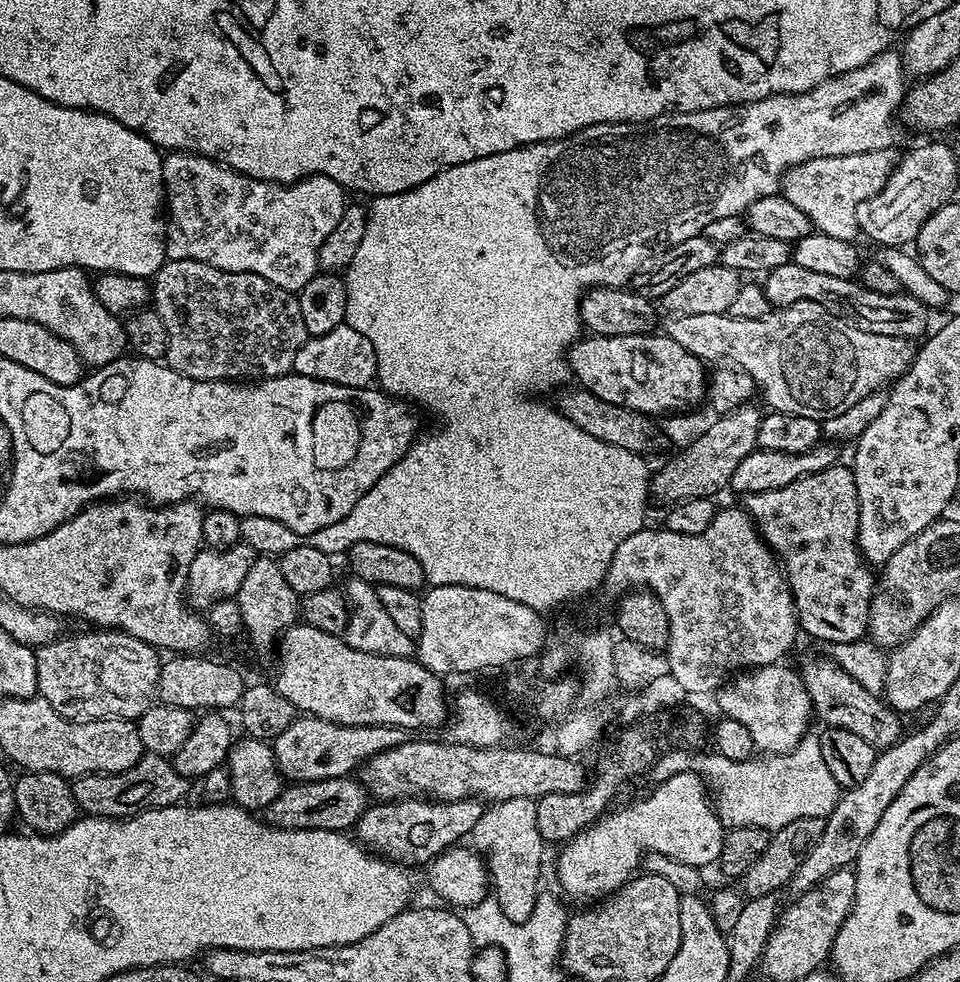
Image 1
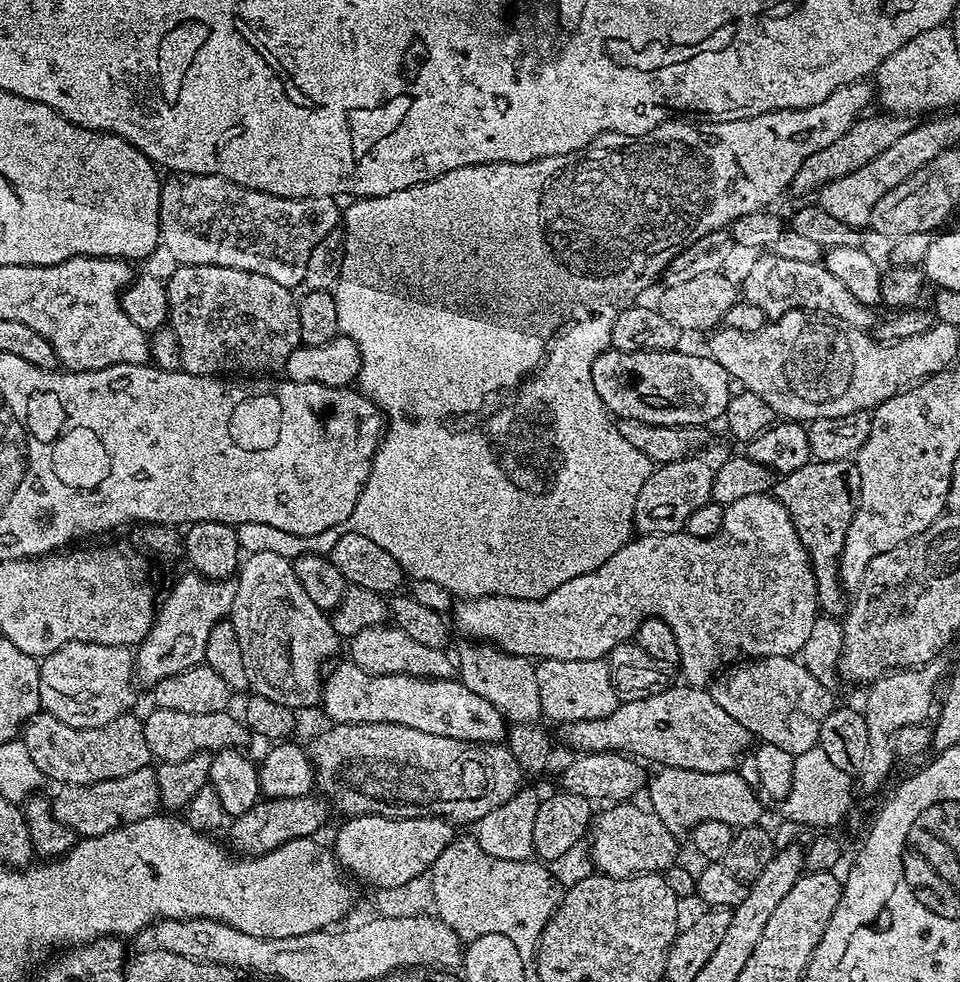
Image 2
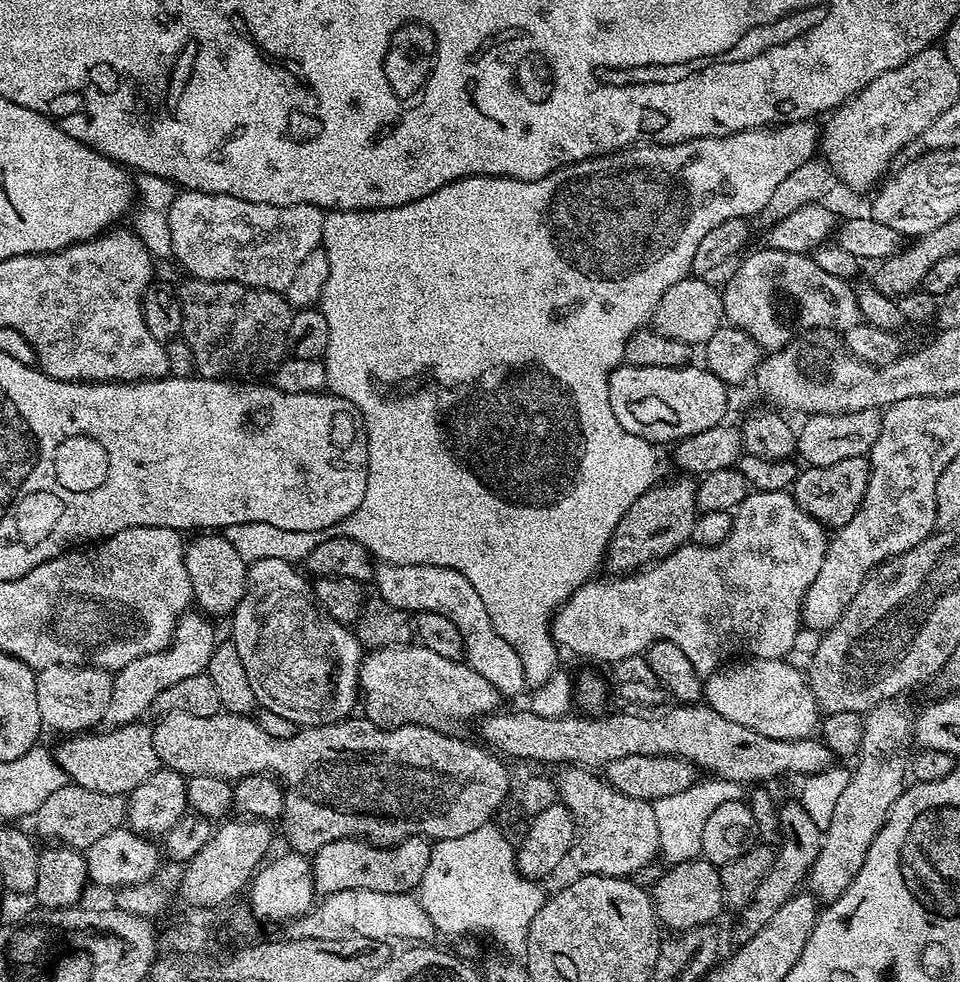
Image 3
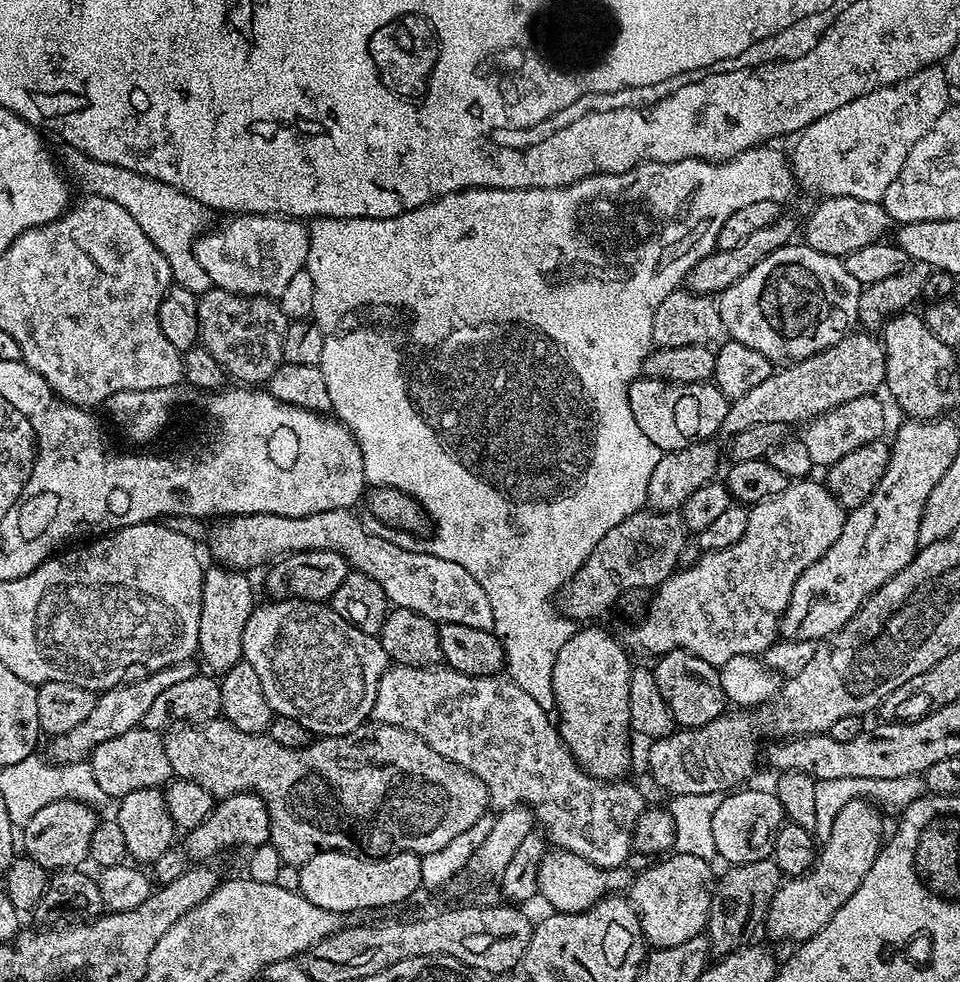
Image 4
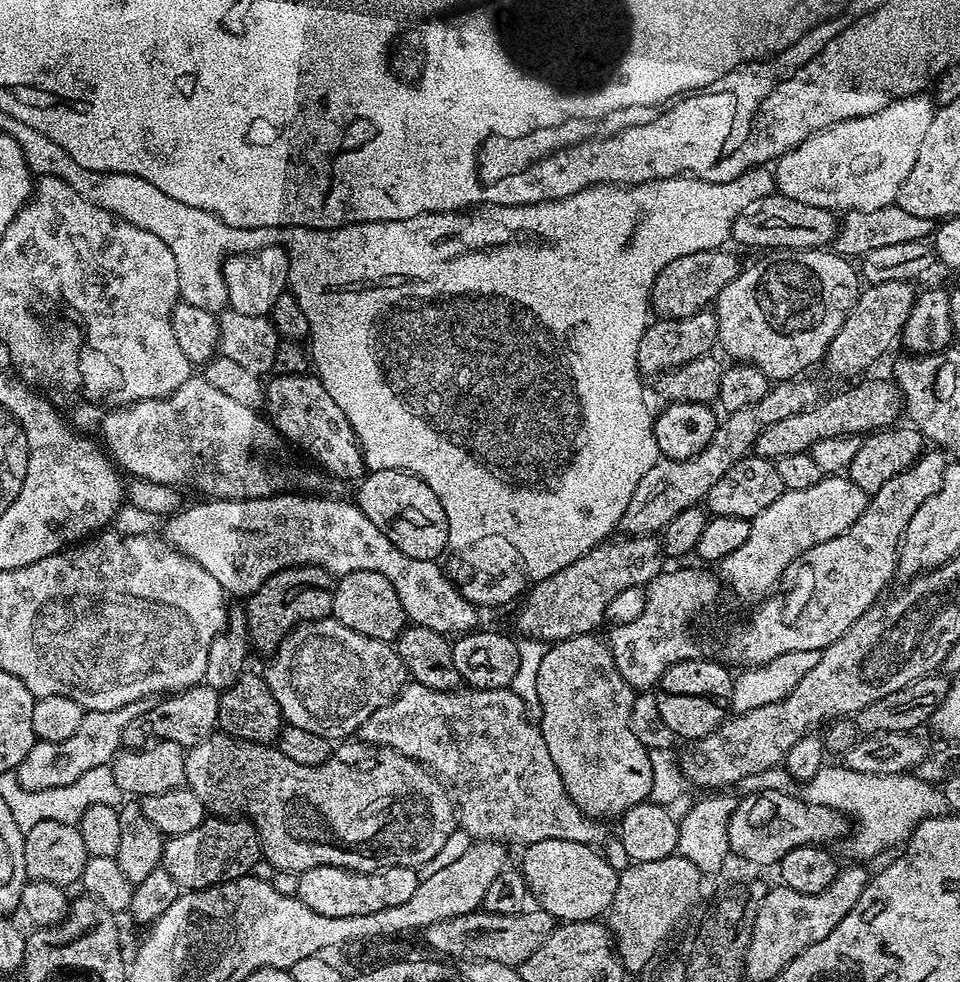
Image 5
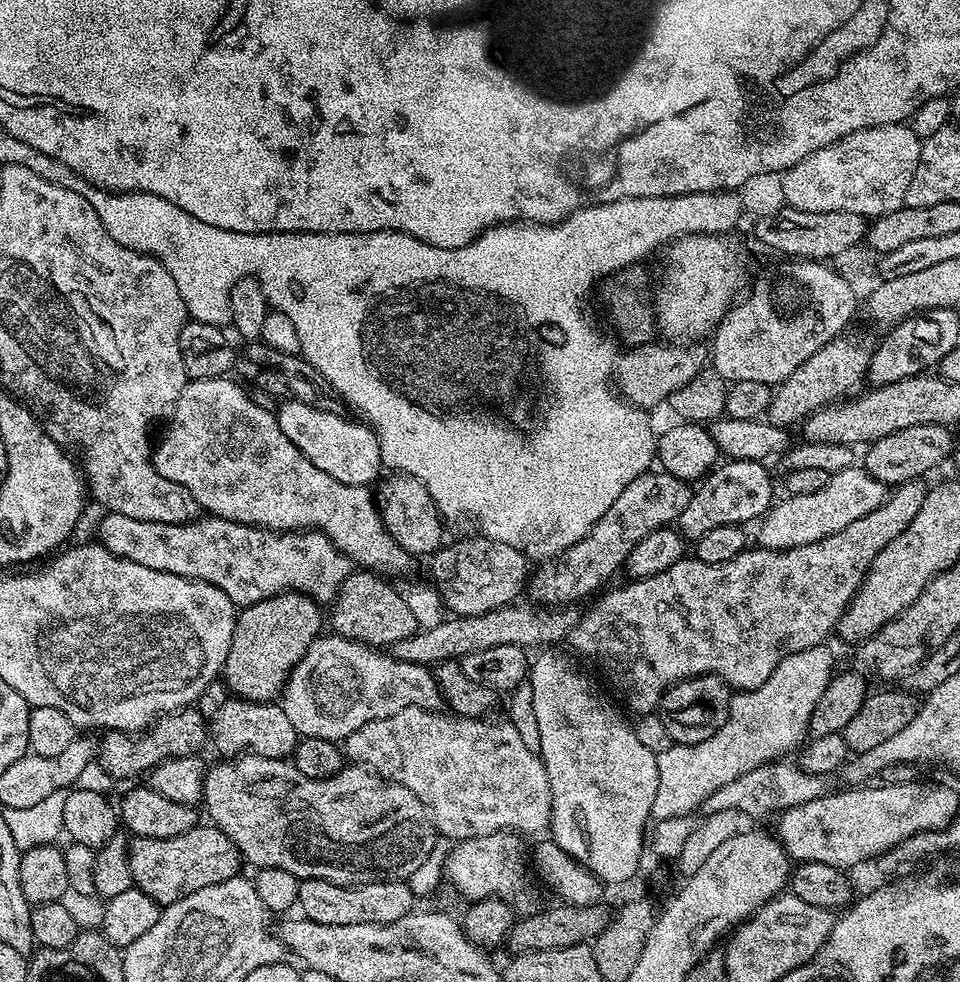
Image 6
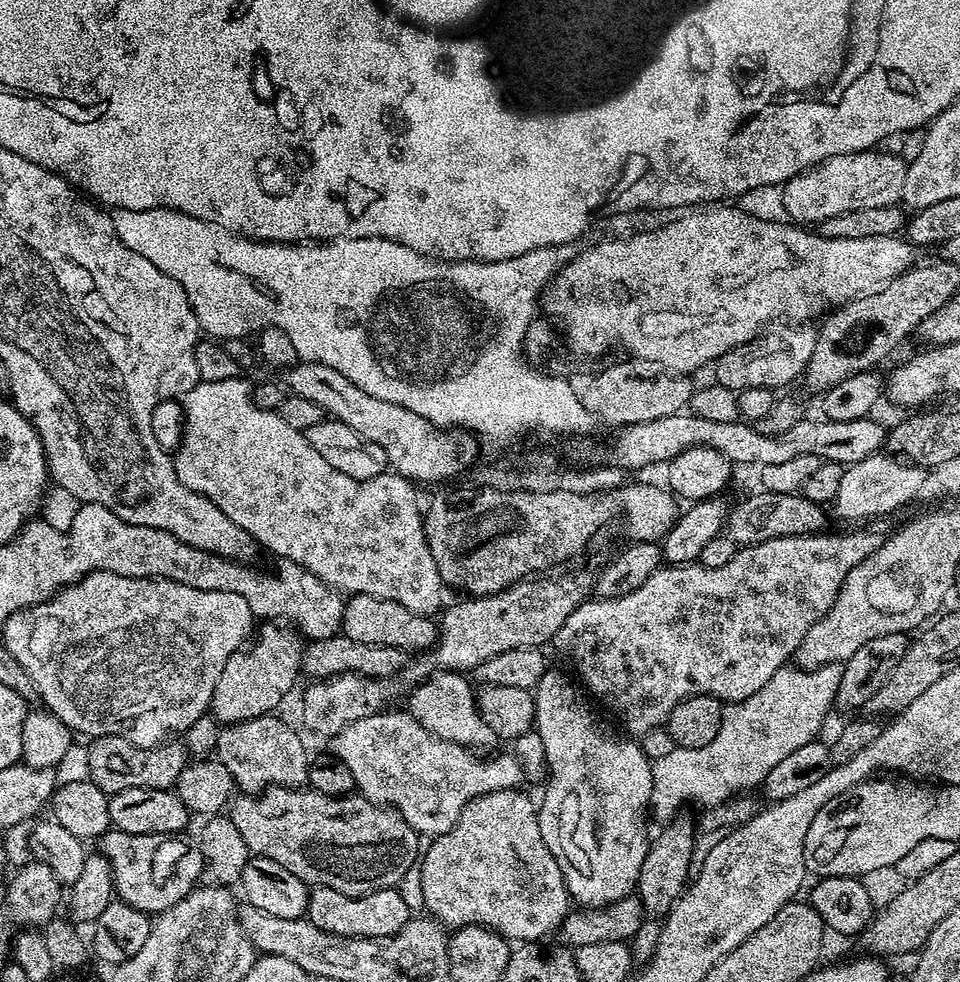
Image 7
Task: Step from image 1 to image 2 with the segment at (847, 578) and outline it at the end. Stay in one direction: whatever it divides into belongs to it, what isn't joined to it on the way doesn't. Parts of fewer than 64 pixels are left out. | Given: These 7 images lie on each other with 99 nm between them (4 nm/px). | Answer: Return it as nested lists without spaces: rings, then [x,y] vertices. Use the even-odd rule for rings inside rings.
[[[812,460],[806,466],[802,466],[802,470],[794,470],[790,474],[780,476],[774,484],[774,495],[778,503],[786,506],[798,530],[798,538],[808,551],[816,579],[816,603],[819,611],[833,618],[843,617],[846,612],[846,596],[844,600],[846,592],[840,582],[840,555],[842,546],[846,542],[846,530],[850,530],[850,522],[856,513],[856,502],[860,498],[858,466],[852,460],[839,460],[838,462]]]

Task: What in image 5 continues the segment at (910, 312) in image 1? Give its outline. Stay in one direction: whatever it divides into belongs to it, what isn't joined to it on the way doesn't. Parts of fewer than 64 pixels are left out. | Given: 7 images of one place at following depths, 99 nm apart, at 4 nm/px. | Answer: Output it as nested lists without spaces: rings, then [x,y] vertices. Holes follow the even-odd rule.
[[[789,248],[772,250],[761,255],[757,264],[745,267],[718,294],[714,302],[719,347],[724,347],[733,361],[752,364],[772,382],[794,380],[805,375],[807,368],[819,365],[828,352],[830,342],[838,330],[842,330],[842,322],[846,322],[846,314],[854,306],[854,302],[862,291],[862,277],[857,265],[847,256],[835,250],[823,248]]]

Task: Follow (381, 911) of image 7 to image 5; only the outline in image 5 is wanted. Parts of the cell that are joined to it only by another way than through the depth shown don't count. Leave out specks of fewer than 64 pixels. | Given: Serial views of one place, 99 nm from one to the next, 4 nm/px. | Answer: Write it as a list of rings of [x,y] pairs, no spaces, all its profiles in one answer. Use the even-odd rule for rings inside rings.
[[[314,866],[301,872],[297,878],[296,896],[314,914],[322,914],[326,918],[354,918],[360,914],[374,914],[378,910],[386,910],[386,906],[399,906],[402,902],[410,902],[414,890],[420,885],[421,877],[415,868],[384,868],[381,872],[351,872],[338,866]]]

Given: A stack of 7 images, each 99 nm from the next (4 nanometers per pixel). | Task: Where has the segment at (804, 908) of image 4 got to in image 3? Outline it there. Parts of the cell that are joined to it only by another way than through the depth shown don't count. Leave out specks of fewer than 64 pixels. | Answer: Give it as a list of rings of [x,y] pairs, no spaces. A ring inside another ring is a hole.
[[[904,698],[883,700],[869,712],[863,713],[863,717],[864,733],[858,759],[855,761],[856,768],[851,769],[846,790],[835,805],[828,828],[823,829],[820,853],[808,871],[807,891],[820,902],[837,900],[846,886],[854,882],[894,802],[898,802],[906,787],[906,760],[904,762],[900,757],[900,751],[914,732],[914,708],[912,712]]]

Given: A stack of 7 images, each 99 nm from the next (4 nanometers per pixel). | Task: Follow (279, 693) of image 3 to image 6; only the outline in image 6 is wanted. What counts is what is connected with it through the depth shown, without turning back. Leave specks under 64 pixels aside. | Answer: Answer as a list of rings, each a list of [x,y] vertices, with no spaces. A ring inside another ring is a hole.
[[[321,634],[316,637],[316,641],[308,647],[304,657],[294,666],[294,670],[288,676],[288,683],[285,684],[282,693],[282,707],[286,710],[286,718],[290,718],[290,723],[293,724],[297,737],[326,738],[327,740],[337,742],[343,742],[350,734],[354,734],[354,730],[358,730],[358,726],[366,726],[366,722],[374,722],[378,718],[390,718],[394,706],[396,708],[418,706],[419,708],[436,710],[441,707],[441,704],[442,695],[436,681],[436,674],[429,665],[402,662],[401,660],[394,659],[387,651],[381,650],[379,647],[371,644],[360,644],[356,640],[348,640],[345,636],[337,636],[335,634]]]

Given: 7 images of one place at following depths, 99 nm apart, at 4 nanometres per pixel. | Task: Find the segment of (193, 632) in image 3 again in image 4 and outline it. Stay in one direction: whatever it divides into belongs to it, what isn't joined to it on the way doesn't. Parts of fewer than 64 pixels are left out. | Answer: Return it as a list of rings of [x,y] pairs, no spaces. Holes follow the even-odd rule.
[[[187,660],[174,666],[166,666],[157,672],[149,672],[141,675],[141,680],[135,678],[119,684],[108,692],[101,692],[97,695],[94,710],[90,710],[89,716],[78,722],[74,730],[66,730],[66,734],[51,737],[47,755],[57,764],[78,764],[87,761],[93,750],[102,746],[104,742],[110,742],[110,738],[118,738],[118,734],[126,734],[126,730],[134,730],[141,727],[146,718],[146,710],[154,703],[154,698],[162,694],[168,687],[174,686],[174,682],[186,682],[186,678],[197,675],[198,668],[195,668],[192,660]]]

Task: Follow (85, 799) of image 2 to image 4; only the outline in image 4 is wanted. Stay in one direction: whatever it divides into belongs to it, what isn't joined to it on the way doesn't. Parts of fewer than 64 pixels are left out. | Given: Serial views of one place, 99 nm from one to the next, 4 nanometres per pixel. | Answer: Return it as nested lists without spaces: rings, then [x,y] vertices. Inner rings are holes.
[[[55,800],[50,806],[42,806],[30,822],[22,828],[23,851],[38,866],[47,868],[49,873],[65,868],[80,868],[83,860],[89,859],[92,850],[94,830],[98,823],[97,809],[77,800]]]

